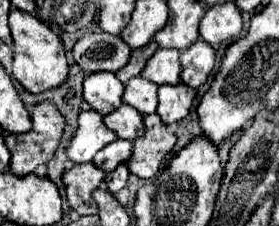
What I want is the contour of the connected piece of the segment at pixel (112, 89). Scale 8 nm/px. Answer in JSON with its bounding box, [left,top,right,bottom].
[84,71,124,115]

